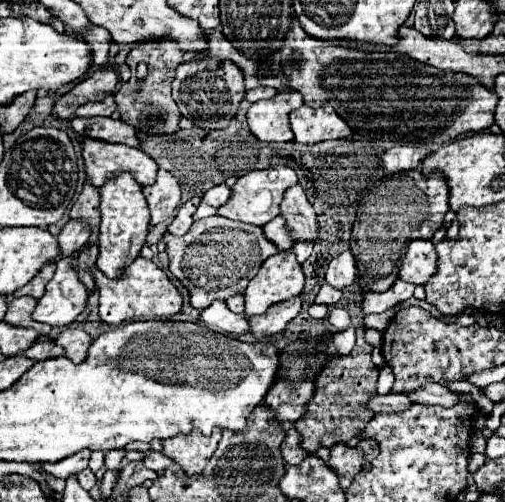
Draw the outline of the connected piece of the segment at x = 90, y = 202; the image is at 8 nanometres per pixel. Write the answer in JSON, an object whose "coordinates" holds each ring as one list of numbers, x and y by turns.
{"coordinates":[[86,182,80,198,76,200,76,204,70,210,70,218,72,220,82,220,82,222,86,222,92,228,92,236,90,236,86,246,92,246,92,244,98,242,98,220,100,220,98,202,100,202,98,190]]}

